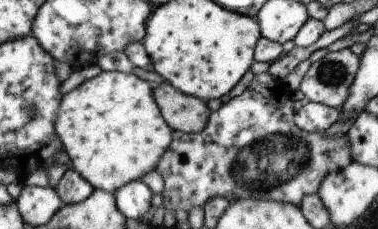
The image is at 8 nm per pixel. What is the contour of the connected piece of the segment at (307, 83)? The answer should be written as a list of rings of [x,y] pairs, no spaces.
[[[349,48],[328,52],[303,74],[298,90],[309,102],[339,109],[359,68],[359,57]]]

